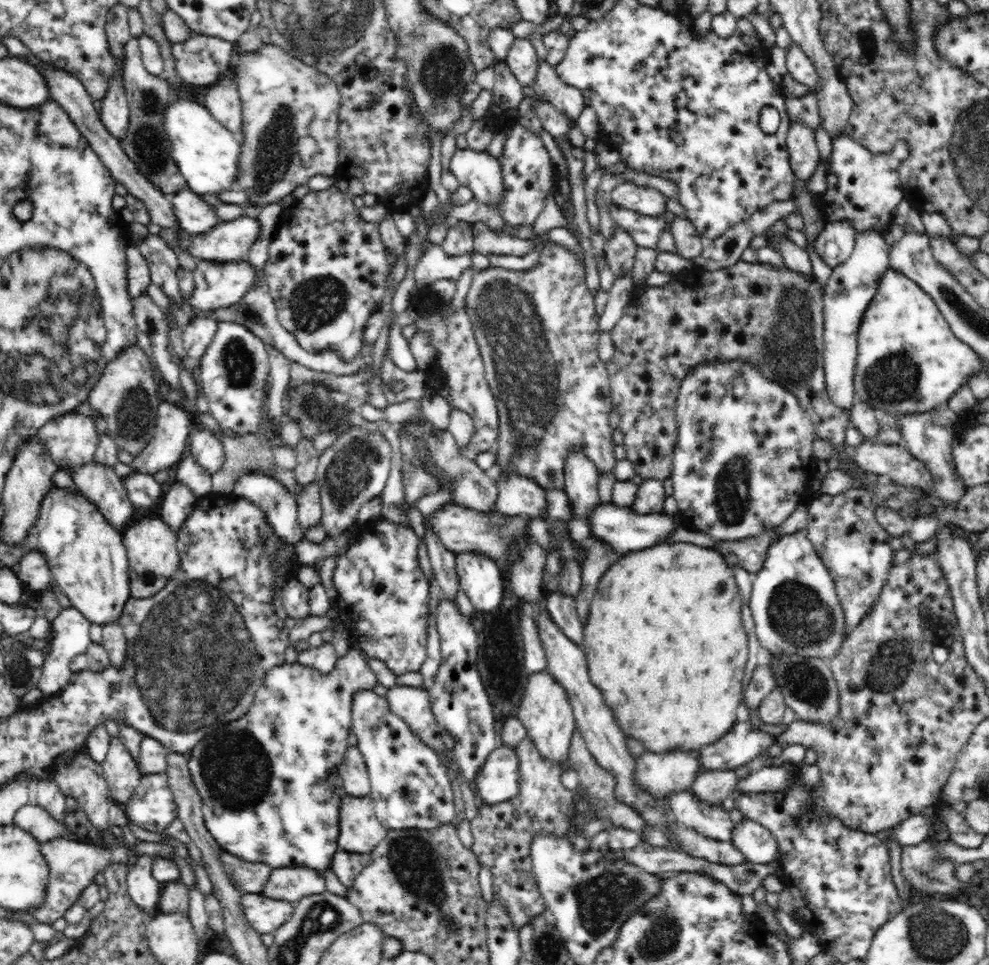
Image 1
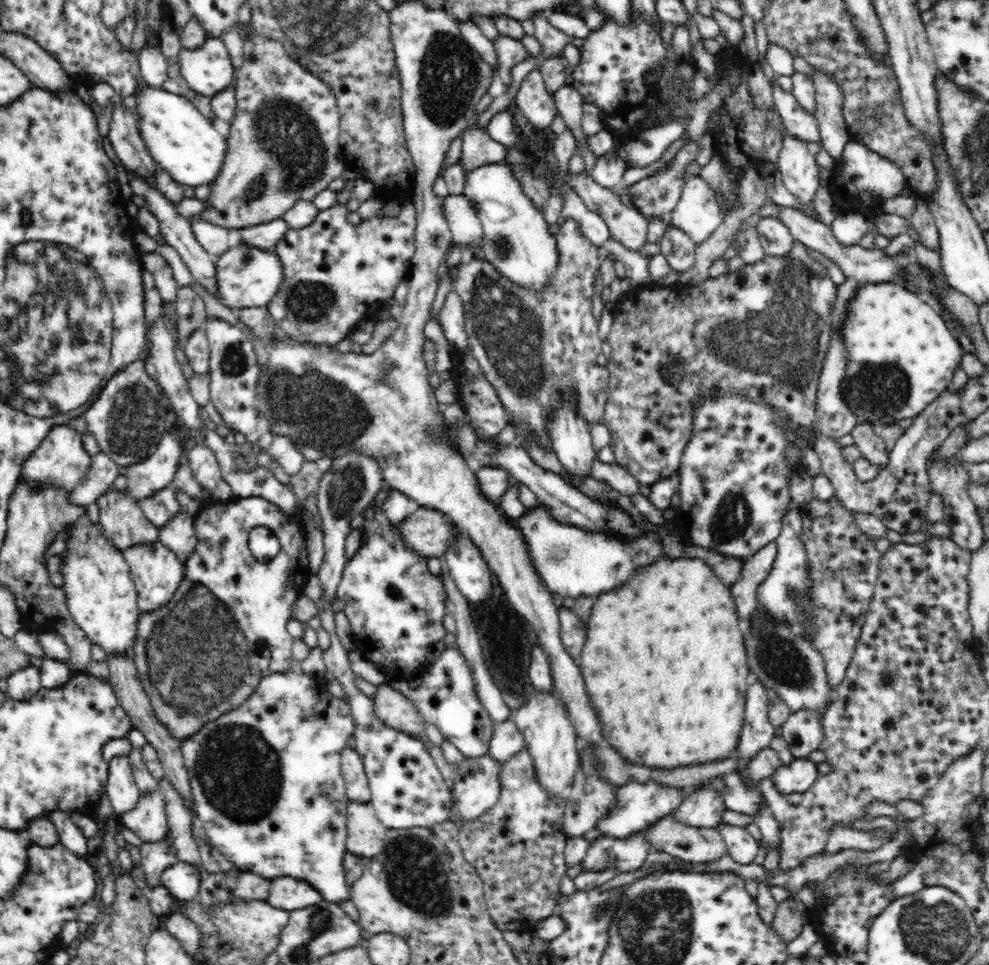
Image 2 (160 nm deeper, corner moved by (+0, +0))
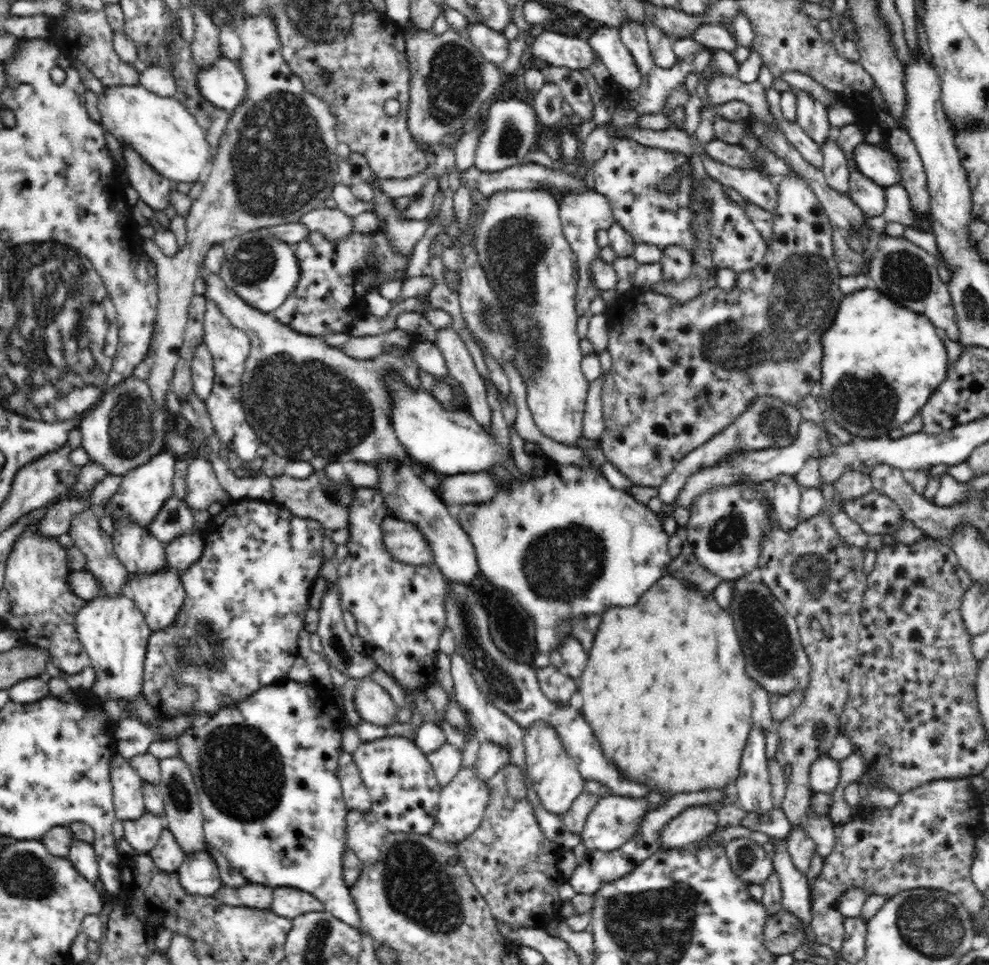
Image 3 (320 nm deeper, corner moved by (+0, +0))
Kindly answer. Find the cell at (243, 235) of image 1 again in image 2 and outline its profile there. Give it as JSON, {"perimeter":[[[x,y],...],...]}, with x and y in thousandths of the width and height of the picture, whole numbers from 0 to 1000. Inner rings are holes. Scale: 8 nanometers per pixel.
{"perimeter":[[[279,227],[269,232],[243,236],[244,252],[259,255],[263,258],[277,259],[287,240],[291,240],[291,231],[287,227]]]}

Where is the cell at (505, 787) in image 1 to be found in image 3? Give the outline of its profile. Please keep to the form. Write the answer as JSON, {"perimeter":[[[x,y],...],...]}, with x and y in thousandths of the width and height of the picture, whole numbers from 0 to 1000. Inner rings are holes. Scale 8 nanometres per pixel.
{"perimeter":[[[481,794],[467,796],[457,810],[453,810],[452,815],[447,816],[443,842],[434,865],[442,873],[459,873],[461,875],[467,873],[487,852],[493,829],[495,829],[495,818],[493,818],[491,809],[485,807]]]}

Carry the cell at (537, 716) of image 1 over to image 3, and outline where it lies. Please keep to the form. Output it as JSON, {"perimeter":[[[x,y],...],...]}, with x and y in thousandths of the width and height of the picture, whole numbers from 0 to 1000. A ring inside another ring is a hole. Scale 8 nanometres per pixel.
{"perimeter":[[[544,746],[536,755],[532,755],[530,772],[533,803],[547,834],[566,847],[574,842],[593,816],[592,808],[564,764],[564,756],[556,753],[551,746]]]}

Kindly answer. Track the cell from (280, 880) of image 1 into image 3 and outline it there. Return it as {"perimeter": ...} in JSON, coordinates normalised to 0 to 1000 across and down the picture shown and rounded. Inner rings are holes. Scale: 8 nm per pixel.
{"perimeter":[[[281,918],[276,920],[276,933],[273,943],[281,949],[293,953],[309,947],[309,945],[324,945],[329,943],[328,938],[319,928],[301,920]]]}

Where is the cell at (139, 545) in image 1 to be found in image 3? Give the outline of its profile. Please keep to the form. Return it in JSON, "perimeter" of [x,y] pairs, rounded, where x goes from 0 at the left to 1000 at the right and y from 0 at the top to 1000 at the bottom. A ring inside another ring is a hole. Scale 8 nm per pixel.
{"perimeter":[[[172,585],[160,591],[160,593],[135,593],[135,595],[131,593],[127,616],[139,627],[140,632],[146,637],[151,652],[156,656],[176,647],[188,618],[182,595]]]}

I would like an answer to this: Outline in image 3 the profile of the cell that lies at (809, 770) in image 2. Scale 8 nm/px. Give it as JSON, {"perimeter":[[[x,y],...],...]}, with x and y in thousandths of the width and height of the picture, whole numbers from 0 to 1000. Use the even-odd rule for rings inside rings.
{"perimeter":[[[838,781],[829,783],[820,795],[820,798],[818,800],[818,806],[819,807],[819,816],[822,822],[835,822],[837,824],[843,823],[843,821],[846,819],[846,816],[848,815],[847,810],[851,810],[850,815],[852,816],[852,805],[854,805],[854,801],[851,798],[850,795],[851,790],[847,788],[843,788],[843,785],[840,785]]]}

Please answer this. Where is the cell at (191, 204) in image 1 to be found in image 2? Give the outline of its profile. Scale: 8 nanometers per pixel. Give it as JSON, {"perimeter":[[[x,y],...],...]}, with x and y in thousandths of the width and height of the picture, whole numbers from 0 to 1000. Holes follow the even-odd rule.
{"perimeter":[[[201,223],[192,224],[191,228],[198,249],[210,264],[217,269],[224,265],[226,261],[230,261],[232,258],[231,239],[233,236],[208,230],[201,226]]]}

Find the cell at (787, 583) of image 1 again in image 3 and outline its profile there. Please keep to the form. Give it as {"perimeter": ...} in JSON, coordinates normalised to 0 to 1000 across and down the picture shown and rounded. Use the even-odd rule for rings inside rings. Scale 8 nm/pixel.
{"perimeter":[[[787,492],[783,496],[785,497],[785,502],[780,509],[780,524],[783,528],[783,542],[786,547],[793,550],[794,554],[796,551],[801,551],[808,543],[807,532],[812,505],[806,501],[804,492]]]}

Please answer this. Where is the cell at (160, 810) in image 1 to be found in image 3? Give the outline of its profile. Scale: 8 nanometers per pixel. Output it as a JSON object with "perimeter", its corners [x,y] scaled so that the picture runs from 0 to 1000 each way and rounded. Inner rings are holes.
{"perimeter":[[[149,839],[140,850],[125,850],[124,857],[124,868],[129,872],[129,875],[140,885],[150,884],[158,877],[167,858],[167,851],[164,846],[158,846]]]}

